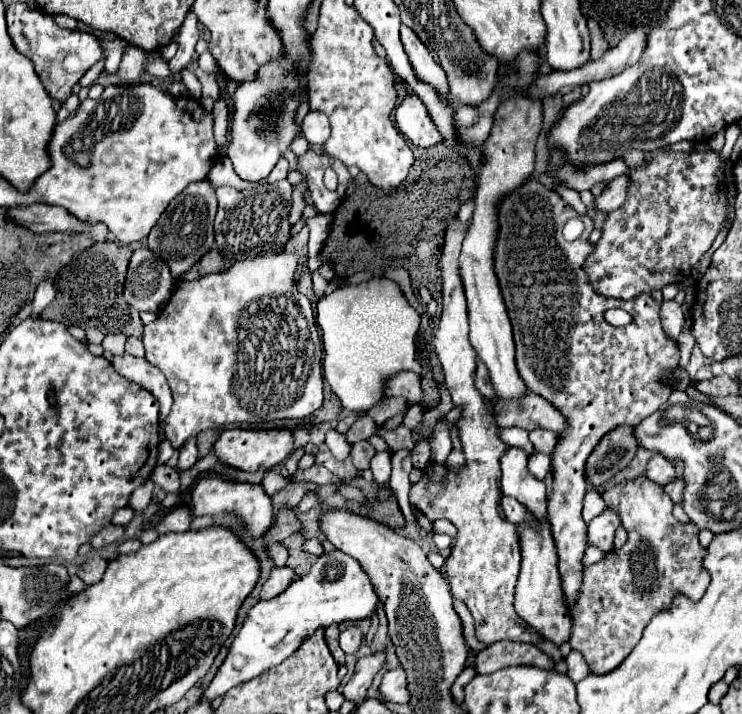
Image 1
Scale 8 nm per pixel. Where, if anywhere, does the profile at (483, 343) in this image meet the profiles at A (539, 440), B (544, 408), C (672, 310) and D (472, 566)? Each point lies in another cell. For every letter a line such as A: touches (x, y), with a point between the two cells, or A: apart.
A: apart
B: touches (504, 402)
C: apart
D: touches (464, 295)

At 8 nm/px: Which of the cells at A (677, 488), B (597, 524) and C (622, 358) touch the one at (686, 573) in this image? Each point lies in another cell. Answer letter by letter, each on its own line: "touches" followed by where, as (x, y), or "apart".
A: touches (668, 495)
B: touches (617, 512)
C: touches (580, 590)

